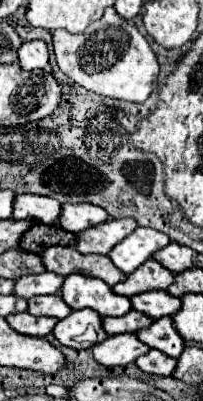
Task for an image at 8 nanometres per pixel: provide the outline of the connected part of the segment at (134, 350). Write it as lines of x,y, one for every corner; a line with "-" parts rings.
135,333
125,335
109,335
103,343
97,343
91,347
93,357
105,365
105,367
125,367
127,363
137,361
137,357
145,355
149,347
139,341

